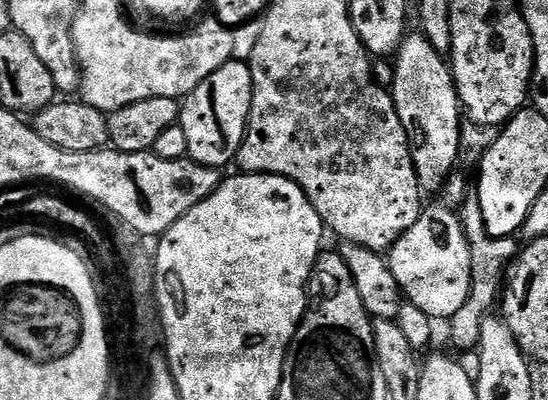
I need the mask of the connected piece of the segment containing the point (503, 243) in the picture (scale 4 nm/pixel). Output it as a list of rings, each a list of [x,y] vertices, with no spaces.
[[[475,193],[466,194],[464,202],[461,204],[462,223],[464,233],[468,241],[469,249],[469,275],[470,286],[467,301],[449,320],[451,326],[451,341],[461,351],[474,352],[478,341],[481,340],[482,322],[490,314],[489,309],[496,306],[506,267],[512,262],[514,256],[518,254],[521,243],[518,238],[509,236],[507,238],[493,238],[487,233],[483,222],[482,206],[479,205],[478,197]]]

